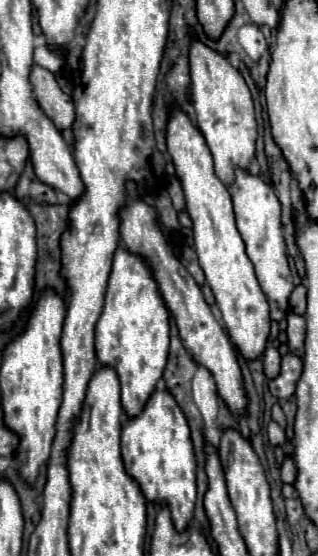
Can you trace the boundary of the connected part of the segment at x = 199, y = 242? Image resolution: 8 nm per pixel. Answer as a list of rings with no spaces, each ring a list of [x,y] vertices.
[[[182,110],[176,112],[176,116],[172,116],[172,124],[168,124],[168,154],[182,182],[186,210],[194,222],[194,248],[206,274],[206,282],[222,312],[228,336],[244,360],[256,360],[264,354],[270,336],[268,302],[252,272],[252,264],[248,264],[248,256],[244,256],[244,242],[240,240],[240,232],[236,232],[228,188],[214,174],[214,160],[204,136]]]

